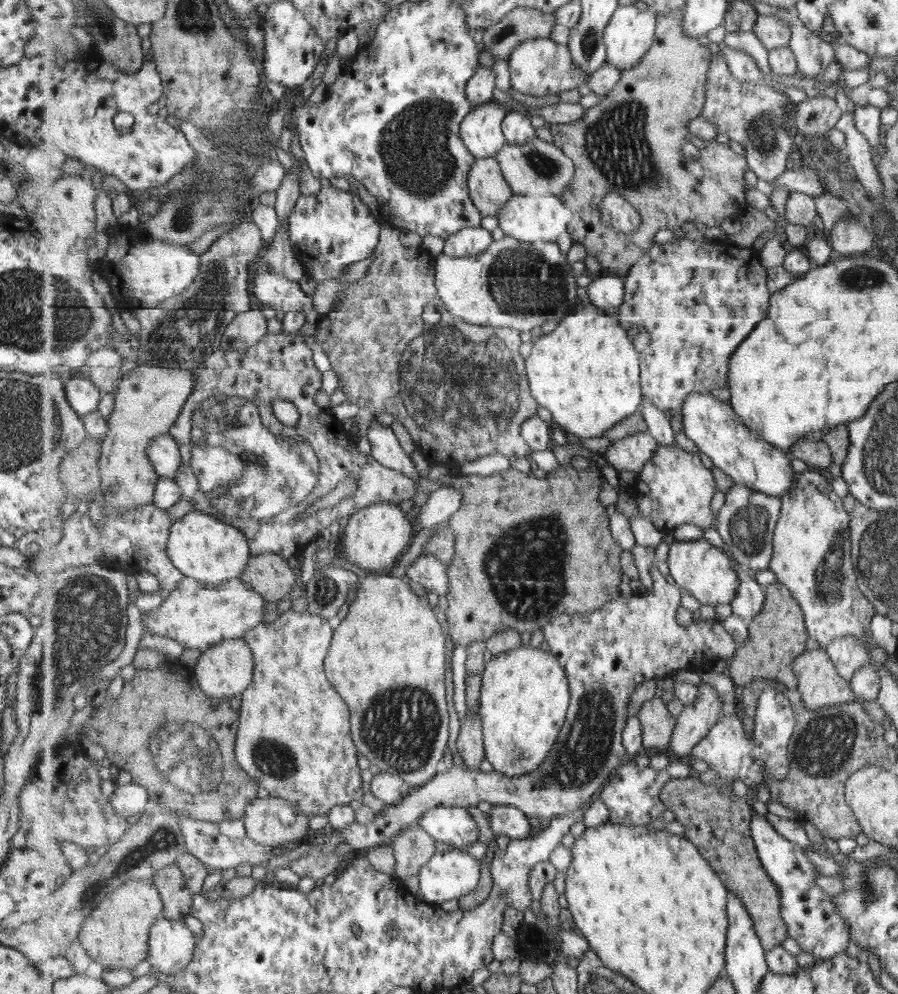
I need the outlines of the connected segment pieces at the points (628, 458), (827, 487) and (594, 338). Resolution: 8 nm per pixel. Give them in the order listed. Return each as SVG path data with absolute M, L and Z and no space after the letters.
M647 430L647 432L639 432L639 434L616 440L607 448L606 457L617 472L628 471L638 476L660 445Z
M806 470L800 474L795 474L793 488L781 496L781 514L779 514L779 520L777 520L775 532L773 532L773 544L775 548L774 556L771 559L770 569L777 574L778 582L789 587L789 590L791 590L792 594L798 601L798 604L804 611L810 638L815 639L819 643L820 648L826 648L831 641L835 640L835 638L855 636L855 638L857 638L859 642L863 642L863 646L868 649L871 637L867 637L867 632L871 632L871 620L873 620L873 616L875 616L875 613L877 613L878 610L872 601L865 596L864 590L861 587L859 574L857 574L857 569L851 558L851 513L844 506L844 498L841 498L834 491L832 482L829 483L829 480L827 480L825 476L821 476L819 472L809 472Z
M592 305L583 307L579 312L567 315L567 318L558 322L558 327L554 331L550 334L543 335L539 339L535 339L532 353L526 360L526 370L531 391L535 399L538 400L538 404L549 410L553 420L555 420L559 426L563 427L567 433L574 434L578 438L599 438L599 436L603 436L607 430L611 430L613 426L617 426L619 422L629 418L631 414L635 414L635 412L639 410L639 405L641 405L641 400L643 400L644 397L642 388L641 355L634 346L634 342L630 340L627 330L621 327L620 320L614 312L606 311L604 314L599 314Z

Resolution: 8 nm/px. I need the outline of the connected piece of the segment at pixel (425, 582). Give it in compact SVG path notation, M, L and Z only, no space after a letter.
M421 554L406 570L407 578L419 582L433 597L439 594L448 596L450 592L450 566L441 562L435 554Z

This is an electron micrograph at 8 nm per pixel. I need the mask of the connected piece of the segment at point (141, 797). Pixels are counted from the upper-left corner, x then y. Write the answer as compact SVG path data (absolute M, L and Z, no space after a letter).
M132 781L126 785L116 786L109 802L117 815L125 819L135 814L143 814L152 801L147 787Z

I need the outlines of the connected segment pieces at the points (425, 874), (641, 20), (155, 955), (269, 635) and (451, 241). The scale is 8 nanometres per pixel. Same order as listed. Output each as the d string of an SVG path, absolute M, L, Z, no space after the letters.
M449 849L448 852L436 852L423 869L417 875L420 880L420 893L424 897L424 902L435 904L436 906L449 902L449 900L460 900L477 889L482 878L482 864L471 854L457 849Z
M619 6L607 25L607 61L621 71L635 68L654 44L658 17L649 8Z
M163 916L151 928L148 960L166 976L179 973L191 965L197 945L194 931L189 930L183 921L172 921Z
M290 610L275 621L257 625L244 636L254 652L255 672L254 681L241 695L236 758L270 796L295 803L308 817L328 815L335 806L351 804L363 796L360 750L352 734L351 712L326 675L326 658L334 640L335 625L323 616Z
M483 226L466 228L445 239L443 252L457 258L483 254L490 248L493 241L491 231Z

